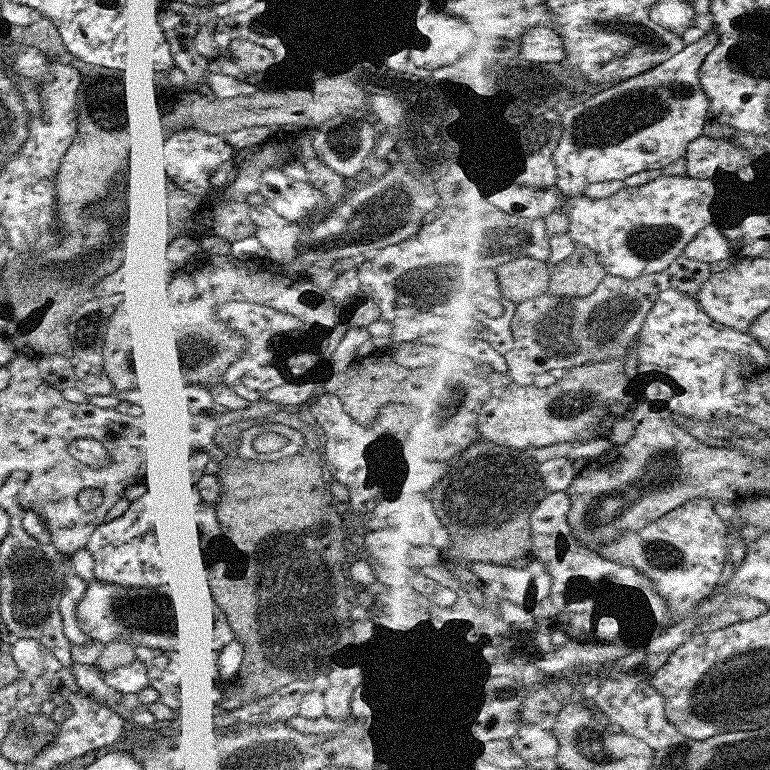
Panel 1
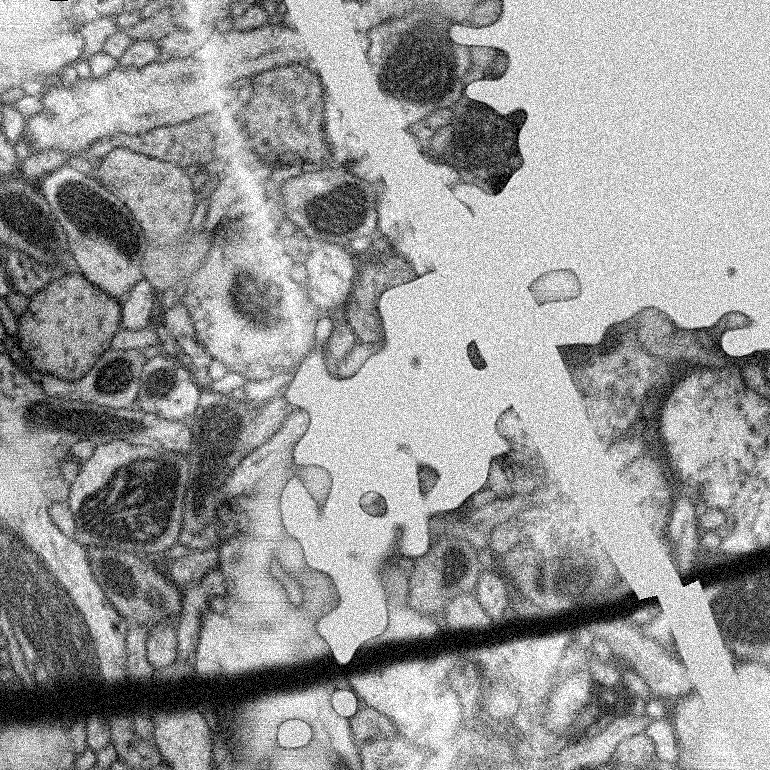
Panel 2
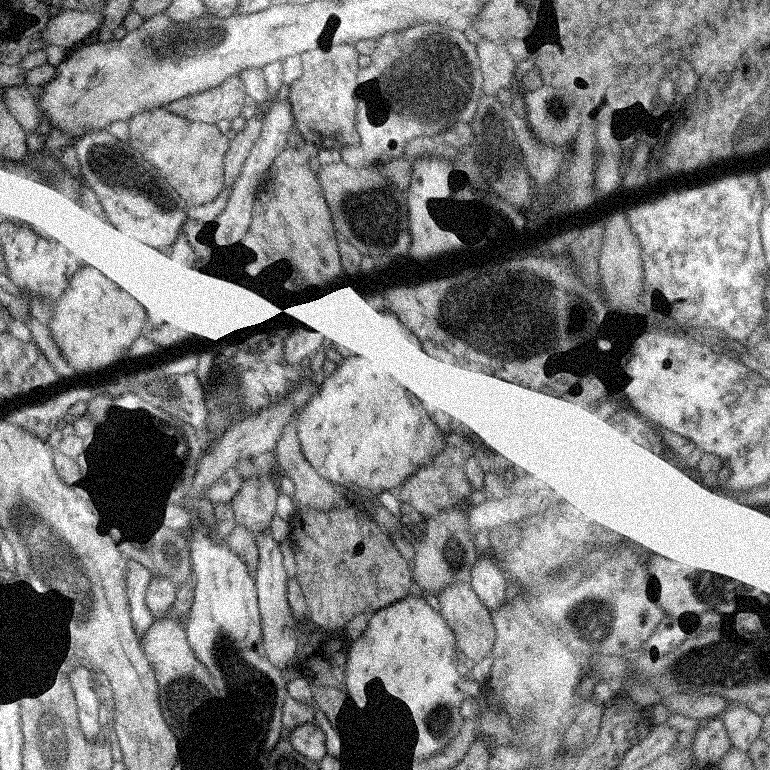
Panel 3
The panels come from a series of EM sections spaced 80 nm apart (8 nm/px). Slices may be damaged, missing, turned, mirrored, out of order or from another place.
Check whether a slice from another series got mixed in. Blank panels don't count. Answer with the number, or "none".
1

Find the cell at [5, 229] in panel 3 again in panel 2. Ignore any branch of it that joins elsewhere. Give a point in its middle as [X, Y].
[25, 276]

